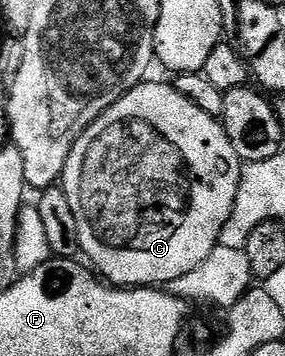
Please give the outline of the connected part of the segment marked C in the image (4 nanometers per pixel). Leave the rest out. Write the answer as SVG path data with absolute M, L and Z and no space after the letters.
M145 81L130 89L114 105L110 105L97 117L78 137L74 149L64 166L62 186L66 197L70 200L70 209L74 209L74 217L78 221L78 237L80 238L81 252L86 256L87 262L107 282L118 287L156 287L157 285L172 285L178 277L198 269L206 257L218 246L222 225L230 217L234 209L234 201L240 184L242 164L238 153L234 153L234 145L230 145L230 137L226 137L224 125L220 120L210 117L210 113L202 113L194 101L182 97L175 86L164 83L151 83Z

